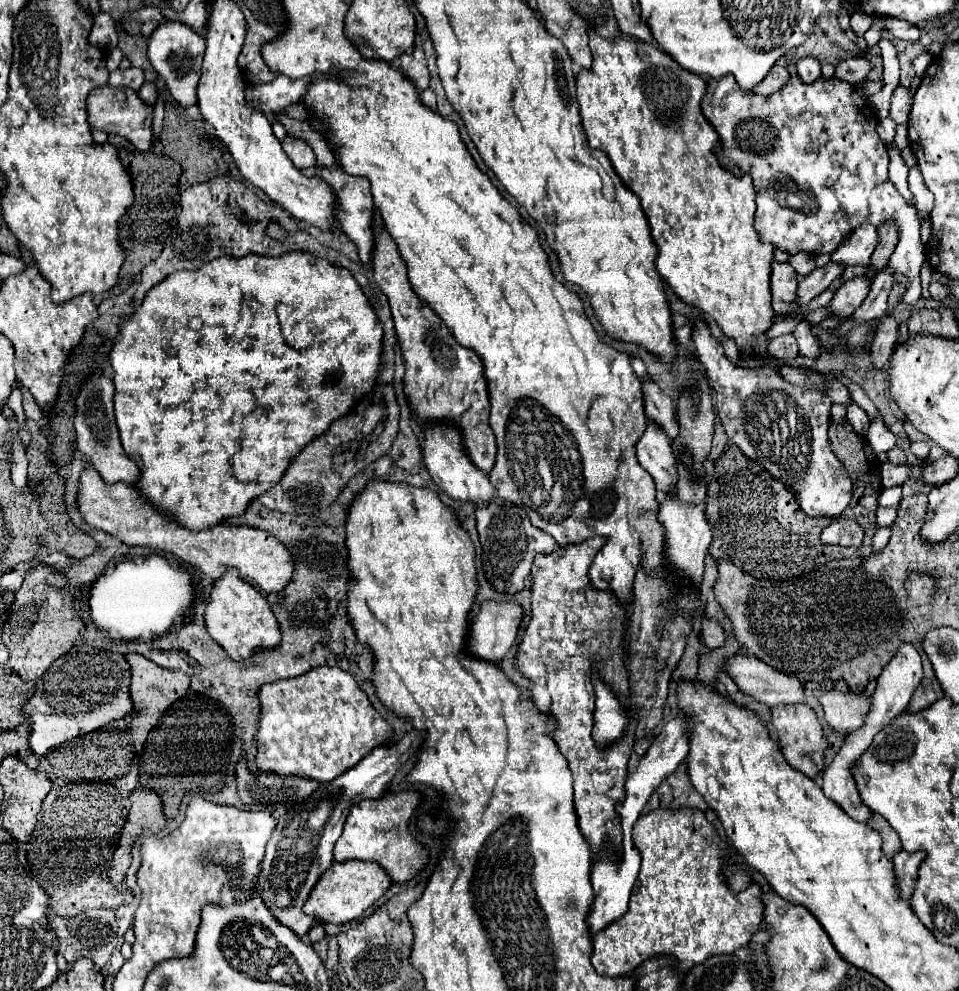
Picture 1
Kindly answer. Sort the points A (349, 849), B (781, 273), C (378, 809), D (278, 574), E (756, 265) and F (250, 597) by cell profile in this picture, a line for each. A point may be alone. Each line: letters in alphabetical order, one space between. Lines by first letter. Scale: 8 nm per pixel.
A C
B
D
E
F

